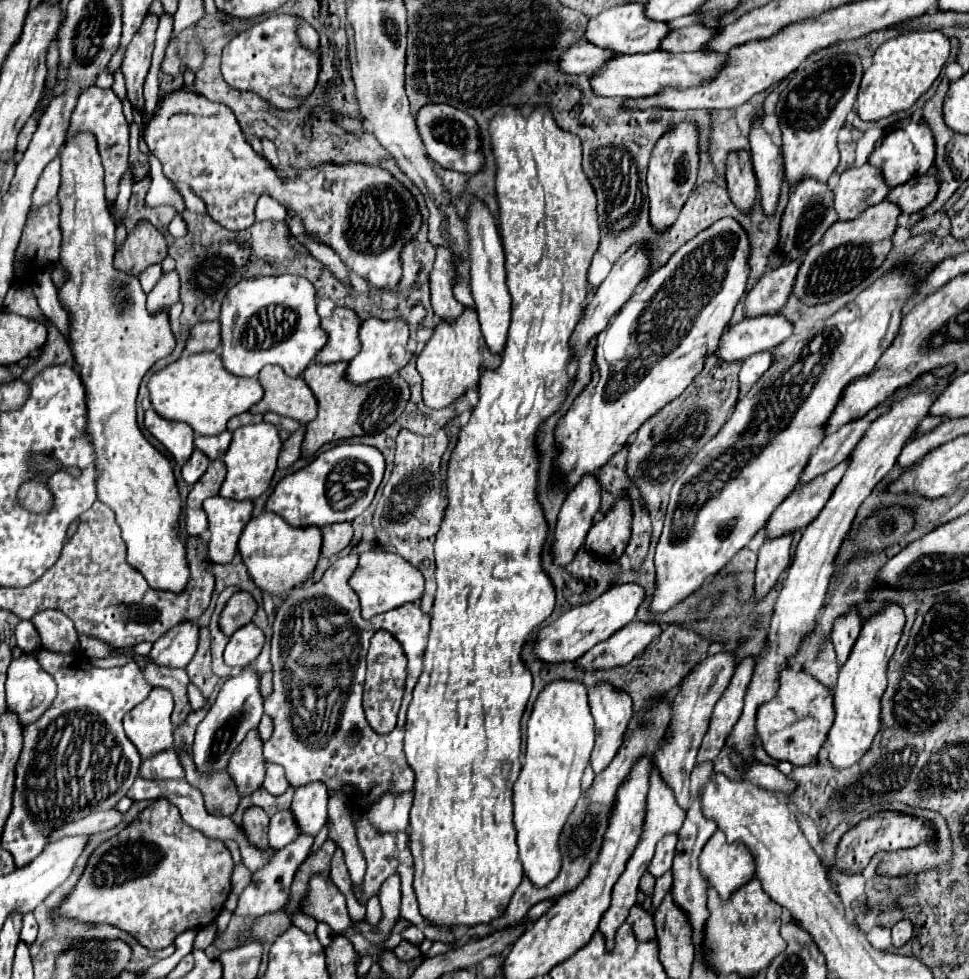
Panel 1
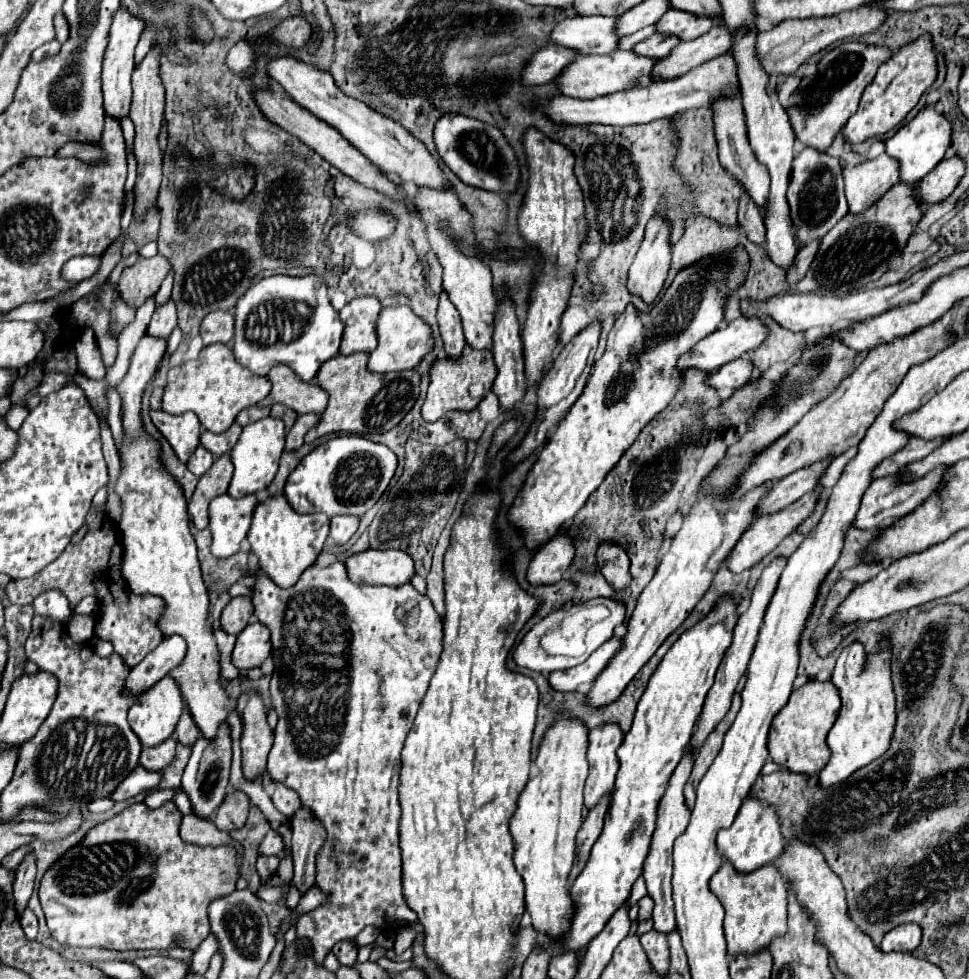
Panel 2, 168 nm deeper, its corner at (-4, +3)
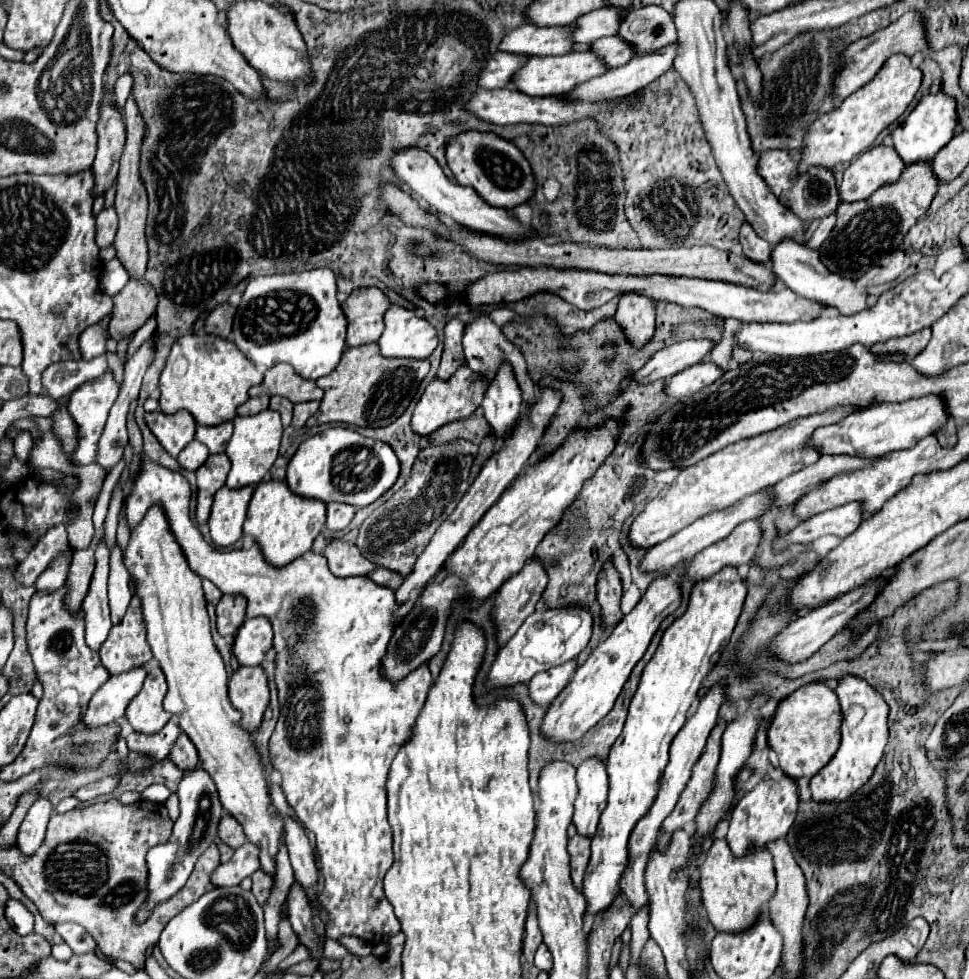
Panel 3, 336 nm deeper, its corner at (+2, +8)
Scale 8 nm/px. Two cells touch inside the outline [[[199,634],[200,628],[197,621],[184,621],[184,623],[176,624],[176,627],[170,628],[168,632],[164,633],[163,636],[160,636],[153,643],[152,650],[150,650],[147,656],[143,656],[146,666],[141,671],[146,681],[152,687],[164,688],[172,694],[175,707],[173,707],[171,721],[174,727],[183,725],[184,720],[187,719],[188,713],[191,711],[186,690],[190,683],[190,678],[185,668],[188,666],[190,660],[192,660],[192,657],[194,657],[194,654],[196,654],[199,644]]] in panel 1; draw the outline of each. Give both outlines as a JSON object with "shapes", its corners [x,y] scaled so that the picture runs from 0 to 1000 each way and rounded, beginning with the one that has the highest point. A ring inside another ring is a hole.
{"shapes":[[[[203,634],[182,637],[158,657],[152,671],[166,681],[191,683],[202,668],[205,648]]],[[[148,671],[151,677],[149,684],[146,684],[149,693],[157,702],[169,703],[178,709],[181,719],[176,730],[178,741],[180,743],[189,741],[190,735],[193,734],[194,728],[197,726],[192,705],[196,693],[192,684],[166,681],[164,678],[158,677],[158,674],[154,671]]]]}

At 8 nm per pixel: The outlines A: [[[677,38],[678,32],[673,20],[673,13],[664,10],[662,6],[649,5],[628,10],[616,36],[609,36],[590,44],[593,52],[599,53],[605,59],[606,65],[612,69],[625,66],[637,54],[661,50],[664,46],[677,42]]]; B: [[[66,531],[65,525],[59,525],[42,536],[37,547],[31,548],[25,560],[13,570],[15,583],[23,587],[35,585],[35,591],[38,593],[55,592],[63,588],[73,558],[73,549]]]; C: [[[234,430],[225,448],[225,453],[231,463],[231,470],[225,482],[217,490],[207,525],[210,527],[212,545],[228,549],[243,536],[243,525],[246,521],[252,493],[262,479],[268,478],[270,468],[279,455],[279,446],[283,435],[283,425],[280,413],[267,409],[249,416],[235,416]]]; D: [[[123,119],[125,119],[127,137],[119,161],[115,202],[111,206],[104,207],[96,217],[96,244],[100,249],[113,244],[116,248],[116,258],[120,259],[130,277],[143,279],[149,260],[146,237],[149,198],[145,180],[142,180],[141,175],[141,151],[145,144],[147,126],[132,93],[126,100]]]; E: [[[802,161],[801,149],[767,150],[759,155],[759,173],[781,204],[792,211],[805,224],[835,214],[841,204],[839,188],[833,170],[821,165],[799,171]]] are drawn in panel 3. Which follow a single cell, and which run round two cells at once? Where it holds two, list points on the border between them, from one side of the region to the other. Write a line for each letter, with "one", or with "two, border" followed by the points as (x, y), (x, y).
A: two, border (617, 35), (631, 43), (637, 53)
B: two, border (70, 559), (64, 554), (56, 558), (35, 580), (35, 584)
C: two, border (225, 485), (230, 488), (246, 485), (254, 486)
D: two, border (114, 203), (117, 214), (117, 226), (113, 243)
E: one

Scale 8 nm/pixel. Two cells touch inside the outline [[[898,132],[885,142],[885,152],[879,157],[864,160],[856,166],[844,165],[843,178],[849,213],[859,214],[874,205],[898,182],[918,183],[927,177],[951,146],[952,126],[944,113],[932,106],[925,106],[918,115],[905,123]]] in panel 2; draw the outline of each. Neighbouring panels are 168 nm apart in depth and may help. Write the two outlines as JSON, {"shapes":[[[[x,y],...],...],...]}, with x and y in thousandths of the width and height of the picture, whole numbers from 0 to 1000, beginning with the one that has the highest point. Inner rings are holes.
{"shapes":[[[[955,108],[941,124],[934,127],[922,140],[912,144],[913,156],[929,165],[929,186],[947,187],[974,163],[976,152],[981,149],[982,129],[965,108]]],[[[913,155],[907,160],[892,163],[883,170],[871,169],[870,182],[876,218],[886,219],[902,209],[922,189],[929,186],[929,165]]]]}

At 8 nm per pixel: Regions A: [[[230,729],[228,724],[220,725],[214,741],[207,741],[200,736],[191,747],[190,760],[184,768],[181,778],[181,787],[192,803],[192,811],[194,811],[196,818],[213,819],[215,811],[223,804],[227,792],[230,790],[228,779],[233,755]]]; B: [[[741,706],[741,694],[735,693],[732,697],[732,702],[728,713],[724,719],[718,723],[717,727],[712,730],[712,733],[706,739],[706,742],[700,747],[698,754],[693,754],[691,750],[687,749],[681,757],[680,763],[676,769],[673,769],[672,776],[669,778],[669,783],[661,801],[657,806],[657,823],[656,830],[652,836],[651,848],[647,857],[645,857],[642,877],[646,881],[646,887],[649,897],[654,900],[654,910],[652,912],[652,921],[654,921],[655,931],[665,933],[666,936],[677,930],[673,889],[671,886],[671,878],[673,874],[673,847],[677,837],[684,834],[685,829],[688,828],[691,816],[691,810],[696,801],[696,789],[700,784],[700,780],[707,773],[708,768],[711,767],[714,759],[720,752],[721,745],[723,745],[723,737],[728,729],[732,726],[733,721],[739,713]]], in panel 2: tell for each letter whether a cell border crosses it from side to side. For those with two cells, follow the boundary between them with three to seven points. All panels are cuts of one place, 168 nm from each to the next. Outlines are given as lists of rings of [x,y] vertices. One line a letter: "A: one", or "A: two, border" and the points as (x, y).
A: one
B: two, border (695, 754), (690, 774), (683, 788), (685, 804), (690, 810)

